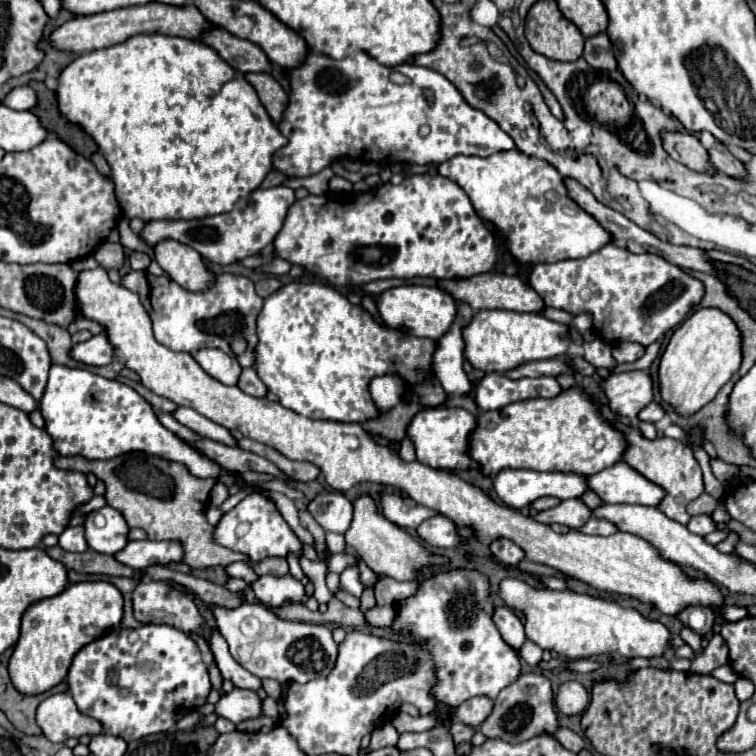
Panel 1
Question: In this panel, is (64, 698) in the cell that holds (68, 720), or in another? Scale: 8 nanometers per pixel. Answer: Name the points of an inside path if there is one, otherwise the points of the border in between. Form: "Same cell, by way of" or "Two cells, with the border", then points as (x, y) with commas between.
Same cell, by way of (61, 710)

